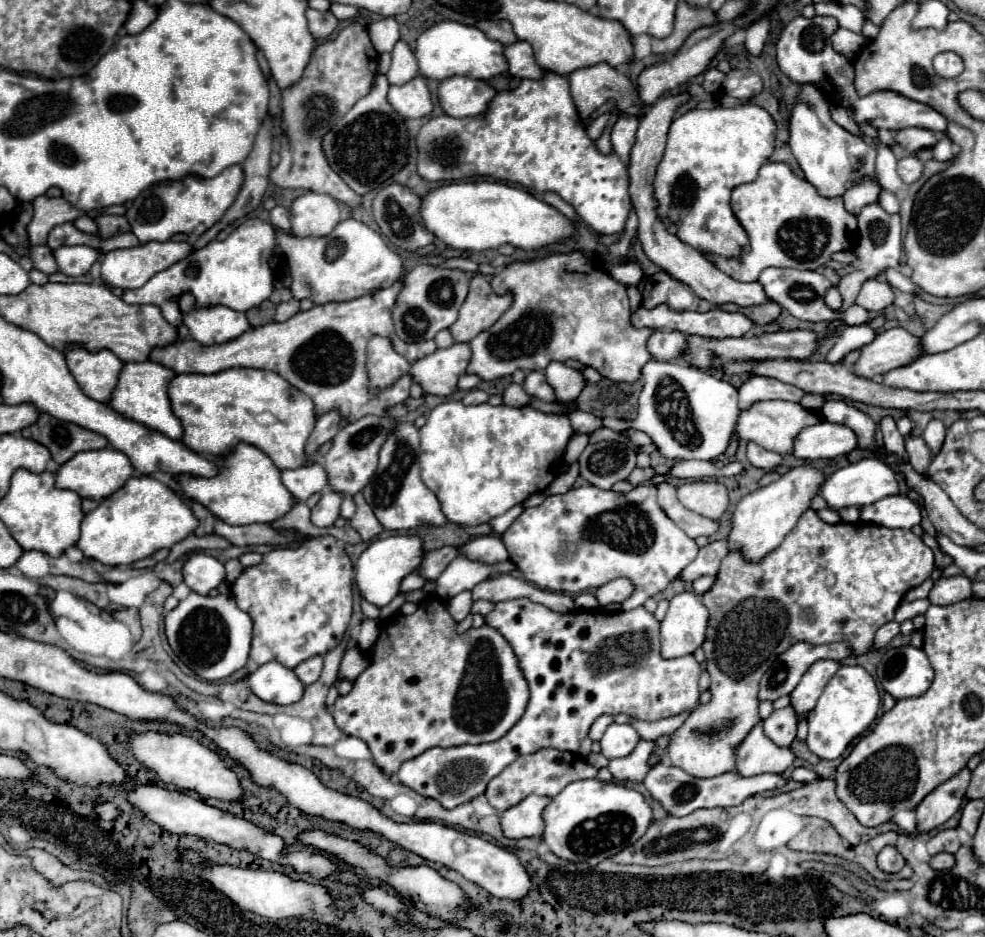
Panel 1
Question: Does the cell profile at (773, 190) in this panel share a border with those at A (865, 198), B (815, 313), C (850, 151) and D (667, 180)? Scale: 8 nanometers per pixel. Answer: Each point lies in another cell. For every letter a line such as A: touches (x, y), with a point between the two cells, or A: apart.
A: touches (845, 208)
B: touches (784, 266)
C: touches (818, 191)
D: touches (737, 218)

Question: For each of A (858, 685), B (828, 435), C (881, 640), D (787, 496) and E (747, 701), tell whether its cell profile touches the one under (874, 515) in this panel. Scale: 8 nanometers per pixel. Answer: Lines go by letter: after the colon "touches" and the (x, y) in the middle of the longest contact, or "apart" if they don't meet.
A: apart
B: apart
C: apart
D: apart
E: touches (884, 526)

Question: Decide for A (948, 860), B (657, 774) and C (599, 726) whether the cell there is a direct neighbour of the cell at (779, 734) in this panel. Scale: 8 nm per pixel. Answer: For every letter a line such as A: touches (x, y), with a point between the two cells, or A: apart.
A: apart
B: apart
C: apart

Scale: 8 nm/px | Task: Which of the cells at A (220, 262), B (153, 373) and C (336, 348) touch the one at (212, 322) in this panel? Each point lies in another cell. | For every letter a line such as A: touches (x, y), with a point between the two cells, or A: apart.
A: touches (200, 305)
B: apart
C: touches (221, 342)

